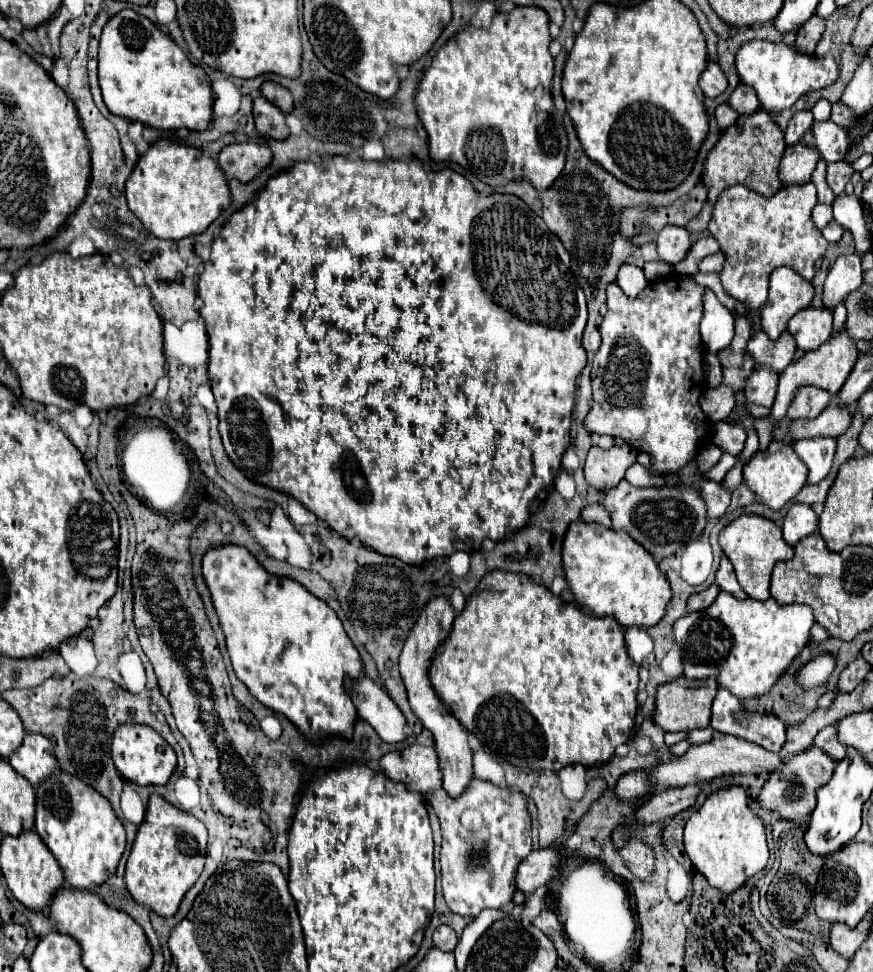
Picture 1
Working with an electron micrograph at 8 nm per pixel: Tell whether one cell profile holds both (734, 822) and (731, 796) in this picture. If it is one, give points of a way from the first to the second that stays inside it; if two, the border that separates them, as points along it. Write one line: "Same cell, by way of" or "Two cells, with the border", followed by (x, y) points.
Same cell, by way of (729, 809)

